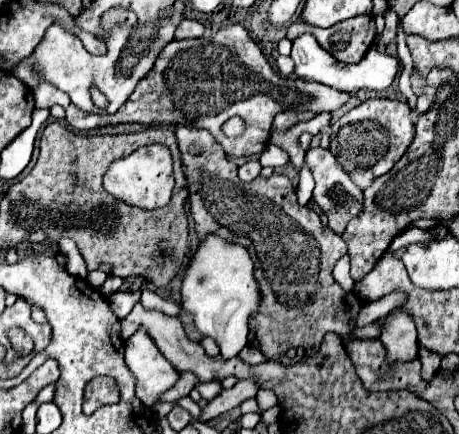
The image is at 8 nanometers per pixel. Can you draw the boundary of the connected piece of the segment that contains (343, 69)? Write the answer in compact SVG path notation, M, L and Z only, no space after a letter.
M302 34L296 40L292 40L292 54L290 58L294 60L296 66L296 74L306 78L306 80L314 80L314 82L322 82L326 86L332 86L336 90L344 90L344 92L358 92L360 88L370 88L370 90L386 90L396 72L398 72L398 60L386 54L380 54L376 48L370 48L366 58L360 64L344 64L334 60L326 50L322 50L316 42L316 38L312 34Z

